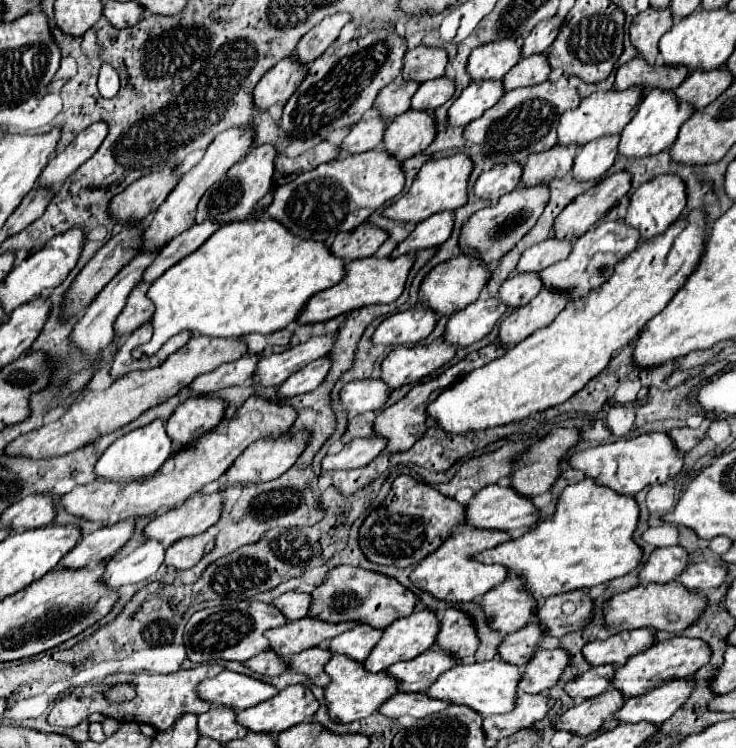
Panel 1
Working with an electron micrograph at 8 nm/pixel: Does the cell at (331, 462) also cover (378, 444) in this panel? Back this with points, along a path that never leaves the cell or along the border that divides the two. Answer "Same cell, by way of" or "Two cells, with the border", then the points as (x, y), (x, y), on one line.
Same cell, by way of (368, 448)

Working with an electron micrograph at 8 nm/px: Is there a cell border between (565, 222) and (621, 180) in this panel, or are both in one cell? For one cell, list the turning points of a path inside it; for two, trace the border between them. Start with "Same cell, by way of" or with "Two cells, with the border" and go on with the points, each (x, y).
Same cell, by way of (602, 193)

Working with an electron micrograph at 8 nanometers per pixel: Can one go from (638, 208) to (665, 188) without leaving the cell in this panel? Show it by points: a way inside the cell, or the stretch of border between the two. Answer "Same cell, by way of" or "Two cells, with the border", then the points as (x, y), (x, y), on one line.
Same cell, by way of (653, 202)

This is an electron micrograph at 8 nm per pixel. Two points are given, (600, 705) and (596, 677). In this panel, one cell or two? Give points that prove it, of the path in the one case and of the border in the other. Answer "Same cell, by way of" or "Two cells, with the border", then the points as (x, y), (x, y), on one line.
Two cells, with the border (576, 701), (595, 698), (595, 696), (603, 694), (603, 692), (612, 687)

